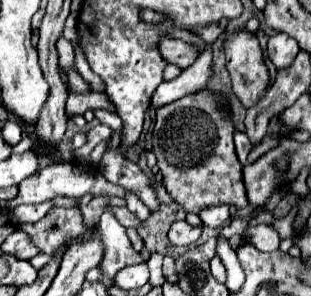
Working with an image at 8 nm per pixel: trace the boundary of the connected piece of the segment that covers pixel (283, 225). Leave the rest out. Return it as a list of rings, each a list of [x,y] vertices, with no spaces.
[[[283,217],[283,219],[277,219],[273,223],[273,227],[279,231],[281,239],[289,239],[293,235],[293,219],[291,217]]]

